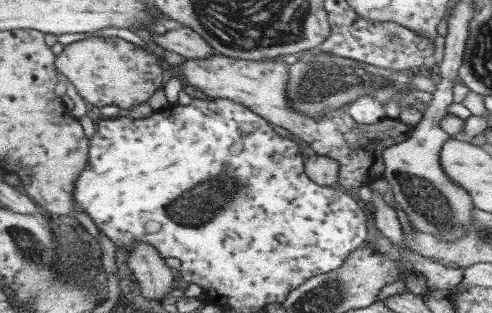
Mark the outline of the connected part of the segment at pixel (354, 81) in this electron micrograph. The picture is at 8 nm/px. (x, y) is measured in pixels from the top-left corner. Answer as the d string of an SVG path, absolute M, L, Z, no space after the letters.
M319 47L301 52L299 60L289 65L287 100L296 111L306 116L322 116L324 111L336 111L347 103L364 96L377 99L382 105L388 103L403 89L413 89L407 71L397 72L321 51Z

